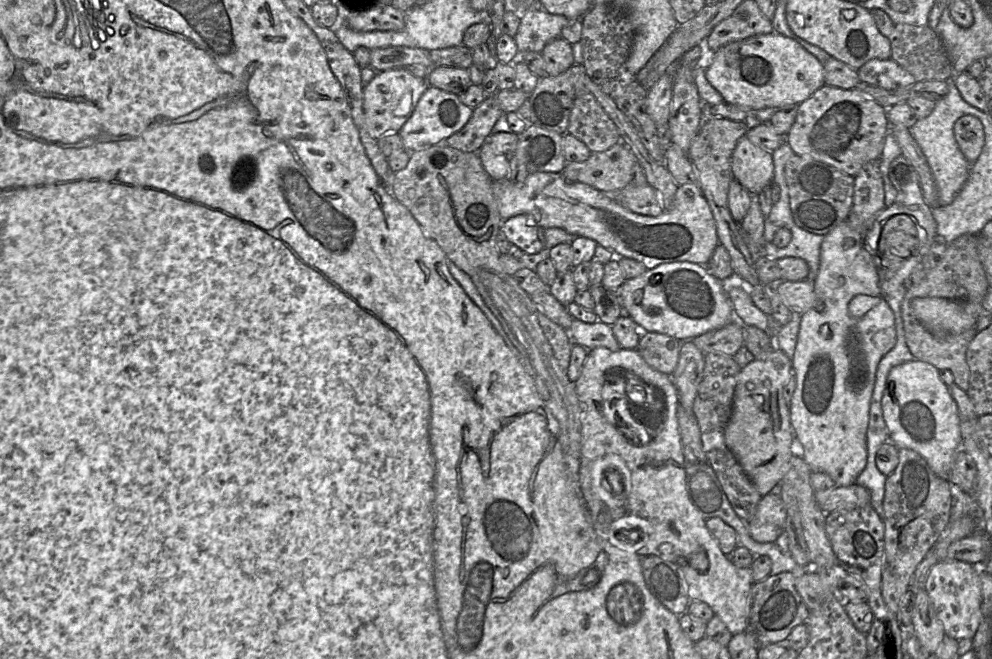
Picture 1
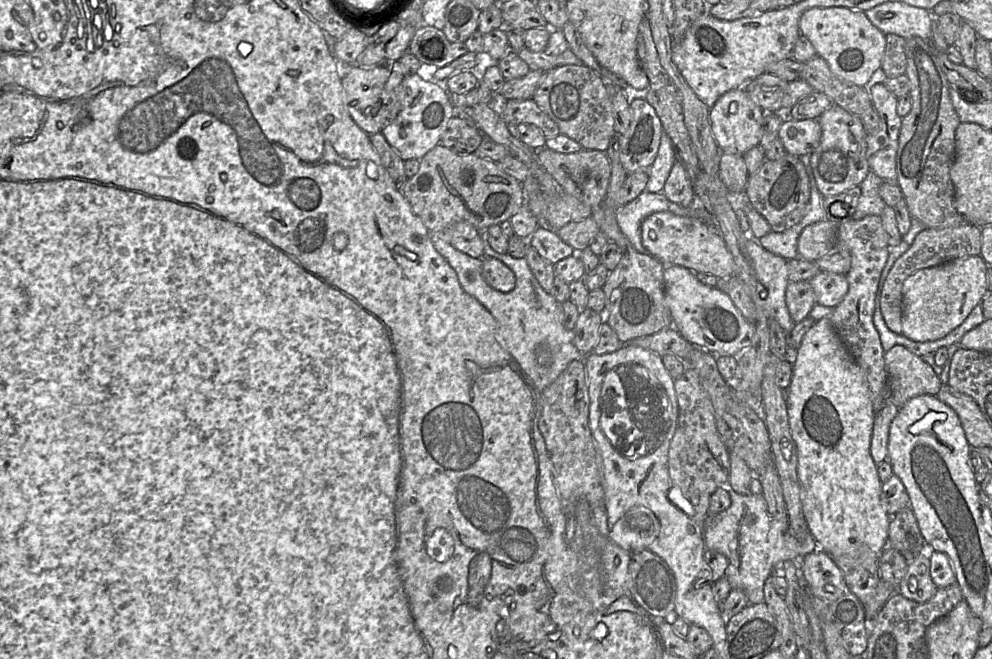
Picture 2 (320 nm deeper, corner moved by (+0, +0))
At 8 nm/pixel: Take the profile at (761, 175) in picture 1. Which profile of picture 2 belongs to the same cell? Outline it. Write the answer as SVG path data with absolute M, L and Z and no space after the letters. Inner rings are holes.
M744 82L739 88L724 93L710 109L712 133L722 152L743 156L745 152L760 144L764 110L757 106L745 91L749 82Z

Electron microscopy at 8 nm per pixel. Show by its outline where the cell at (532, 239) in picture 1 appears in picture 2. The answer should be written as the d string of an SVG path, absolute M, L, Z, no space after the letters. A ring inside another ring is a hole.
M539 226L529 237L530 245L552 264L575 254L574 249L560 239L557 230Z

